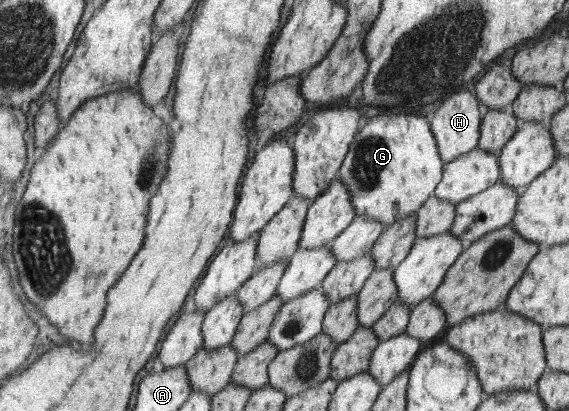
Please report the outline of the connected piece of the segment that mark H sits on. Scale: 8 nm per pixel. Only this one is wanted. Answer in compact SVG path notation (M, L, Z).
M463 90L462 92L454 92L454 96L444 100L443 104L440 104L438 112L435 112L435 115L430 118L442 160L445 160L446 163L454 162L458 157L479 148L481 124L483 121L480 103L481 101L477 95L474 96L470 92Z

